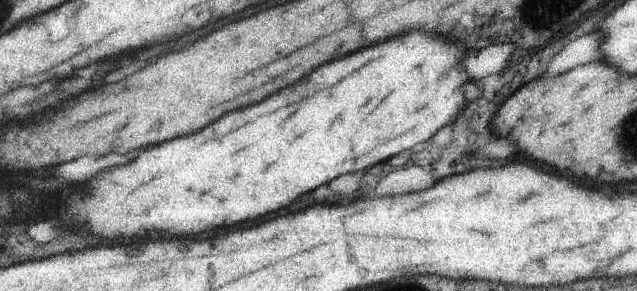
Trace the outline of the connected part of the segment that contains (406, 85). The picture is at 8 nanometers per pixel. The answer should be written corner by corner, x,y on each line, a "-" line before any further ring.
412,30
398,38
368,46
366,50
346,54
346,58
320,66
310,78
302,78
302,82
254,106
222,116
218,122
206,126
206,130
164,142
146,150
126,166
102,172
92,180
90,196
82,198
80,194
68,194
66,218
84,218
84,230
94,232
96,226
96,234
104,238
134,238
142,232
148,236
156,234
156,228
172,236
190,236
210,226
224,228
244,220
258,220
290,206
318,186
330,184
338,174
356,172
396,156
402,150
424,146
424,142
448,122
454,122
468,106
460,92
462,84
468,80
462,58
462,44
422,30

